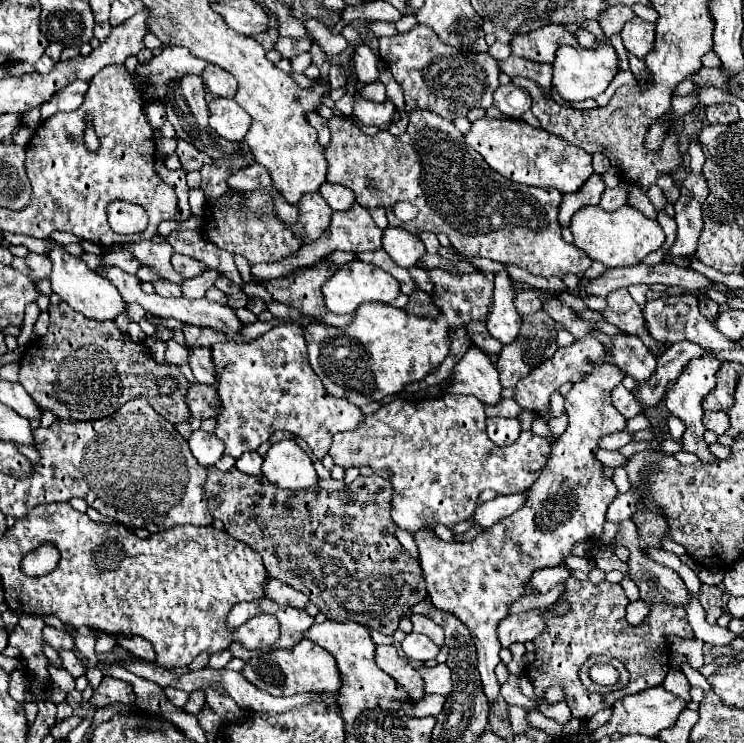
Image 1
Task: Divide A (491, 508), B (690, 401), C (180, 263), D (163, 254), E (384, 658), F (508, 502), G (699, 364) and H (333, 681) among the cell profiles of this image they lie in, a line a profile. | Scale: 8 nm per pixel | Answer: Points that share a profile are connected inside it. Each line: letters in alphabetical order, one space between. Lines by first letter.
A F
B G
C
D
E
H

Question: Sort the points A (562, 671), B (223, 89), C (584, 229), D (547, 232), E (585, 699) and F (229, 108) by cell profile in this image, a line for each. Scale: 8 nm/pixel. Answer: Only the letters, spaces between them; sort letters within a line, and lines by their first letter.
A E
B
C
D
F

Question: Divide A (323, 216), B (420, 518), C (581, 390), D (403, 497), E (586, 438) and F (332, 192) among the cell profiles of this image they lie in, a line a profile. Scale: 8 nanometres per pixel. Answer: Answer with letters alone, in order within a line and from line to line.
A
B D
C E
F

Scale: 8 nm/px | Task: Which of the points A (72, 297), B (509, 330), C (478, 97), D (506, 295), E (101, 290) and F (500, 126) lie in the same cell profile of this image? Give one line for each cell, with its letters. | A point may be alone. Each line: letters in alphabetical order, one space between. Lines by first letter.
A E
B D
C
F

